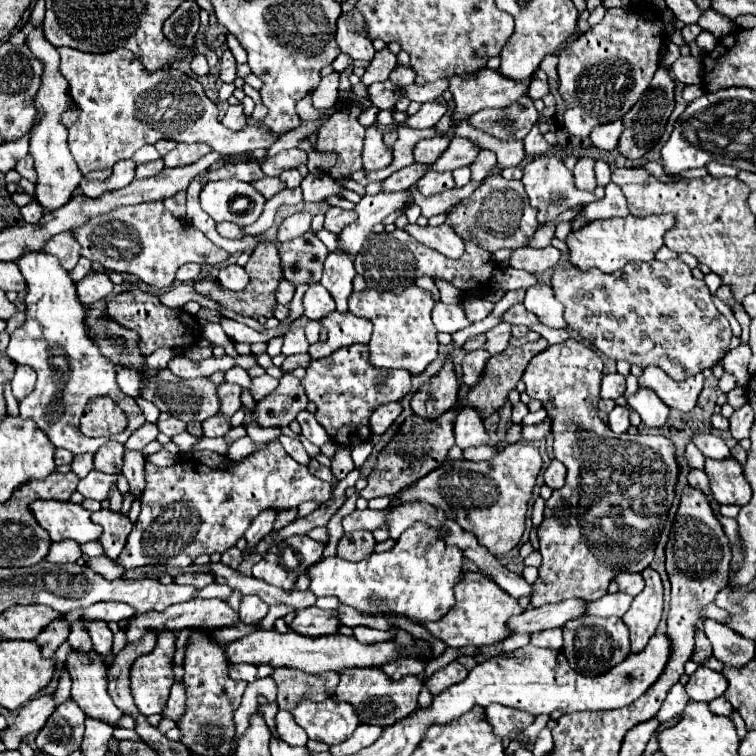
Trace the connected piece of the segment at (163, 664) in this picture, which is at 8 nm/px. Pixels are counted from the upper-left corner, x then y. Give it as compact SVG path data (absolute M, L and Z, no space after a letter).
M172 632L158 635L152 652L136 658L130 668L130 690L134 704L144 716L162 714L164 700L174 684L172 656L176 650L176 638Z

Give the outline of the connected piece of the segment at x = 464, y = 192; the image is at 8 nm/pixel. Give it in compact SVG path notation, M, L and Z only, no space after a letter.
M470 182L470 184L462 186L462 188L456 186L456 188L450 188L450 190L446 190L446 192L434 194L434 196L430 196L430 198L424 198L417 189L417 186L412 186L410 192L412 192L412 198L414 198L414 204L418 204L418 206L422 208L422 216L430 218L430 216L436 216L436 214L446 212L446 210L452 208L454 204L462 202L464 198L468 198L470 192L476 190L476 186L478 186L478 184L472 184L472 182Z

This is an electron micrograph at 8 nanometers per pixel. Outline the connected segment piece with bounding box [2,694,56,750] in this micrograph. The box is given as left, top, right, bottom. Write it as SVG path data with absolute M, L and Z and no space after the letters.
M44 694L44 696L38 696L38 698L30 700L20 710L20 714L16 716L14 726L10 726L10 730L2 736L2 742L6 744L6 748L8 750L16 750L20 746L20 742L22 742L22 736L38 732L46 724L48 716L54 710L56 710L54 694Z

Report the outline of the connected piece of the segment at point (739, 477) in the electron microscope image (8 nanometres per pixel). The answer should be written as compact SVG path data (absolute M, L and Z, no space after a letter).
M706 460L704 468L706 476L710 478L710 488L714 498L720 504L736 504L744 506L752 498L750 484L742 474L742 466L736 460Z

